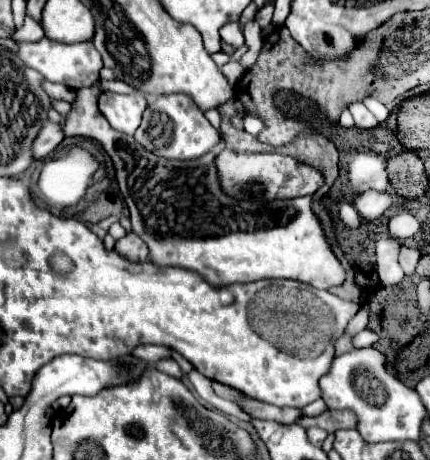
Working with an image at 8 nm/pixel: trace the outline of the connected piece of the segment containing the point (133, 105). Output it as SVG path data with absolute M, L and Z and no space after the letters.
M100 93L98 107L114 129L134 135L134 131L140 127L146 99L140 93Z

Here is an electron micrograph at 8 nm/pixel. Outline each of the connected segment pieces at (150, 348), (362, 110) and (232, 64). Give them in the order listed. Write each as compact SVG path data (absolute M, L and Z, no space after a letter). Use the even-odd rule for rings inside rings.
M138 345L138 347L132 351L132 355L134 355L136 359L146 361L146 363L156 363L156 361L162 359L162 357L170 357L168 349L166 349L166 347L160 347L160 345Z
M352 103L348 109L350 109L350 113L352 113L358 129L374 129L378 125L376 117L364 107L364 103Z
M234 60L229 61L221 70L228 82L233 86L240 81L240 77L245 73L245 69Z

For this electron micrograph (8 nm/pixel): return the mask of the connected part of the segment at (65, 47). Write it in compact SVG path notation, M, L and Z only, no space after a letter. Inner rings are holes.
M40 39L40 41L18 41L18 51L16 55L22 59L22 63L26 63L26 67L38 71L44 79L52 81L52 83L62 83L70 89L82 89L82 87L90 87L100 79L100 69L102 65L102 57L98 55L98 51L94 49L94 45L90 41L82 41L82 43L56 43L50 39Z

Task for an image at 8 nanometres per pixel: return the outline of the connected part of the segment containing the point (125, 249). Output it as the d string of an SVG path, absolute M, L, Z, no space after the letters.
M128 233L122 239L118 239L116 245L114 245L114 251L120 257L128 259L130 263L144 263L148 259L148 247L146 247L146 243L142 243L140 237L134 235L134 233Z

